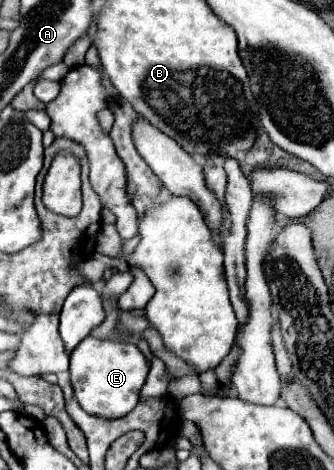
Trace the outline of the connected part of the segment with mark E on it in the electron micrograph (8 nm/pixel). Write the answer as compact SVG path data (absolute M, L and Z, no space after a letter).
M88 336L70 354L70 380L72 388L76 388L76 400L88 414L94 416L122 418L134 410L148 370L150 366L146 356L132 342L112 342Z

